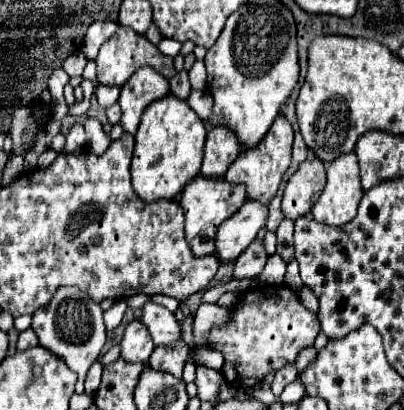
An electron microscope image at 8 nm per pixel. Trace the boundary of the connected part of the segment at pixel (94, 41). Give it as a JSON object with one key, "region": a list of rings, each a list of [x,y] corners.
{"region":[[[109,19],[93,21],[93,25],[87,29],[87,35],[85,35],[85,43],[83,43],[85,47],[81,47],[85,57],[95,59],[99,53],[99,47],[115,33],[115,29],[117,29],[115,21],[109,21]]]}

